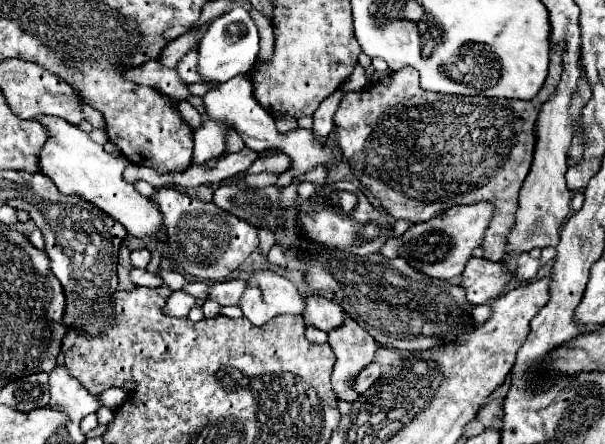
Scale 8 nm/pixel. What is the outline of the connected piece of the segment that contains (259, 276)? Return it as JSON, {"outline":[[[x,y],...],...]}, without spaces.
{"outline":[[[256,269],[252,277],[260,295],[242,295],[242,301],[238,301],[238,307],[252,325],[264,325],[276,315],[304,309],[304,297],[300,297],[292,281],[270,269]]]}

